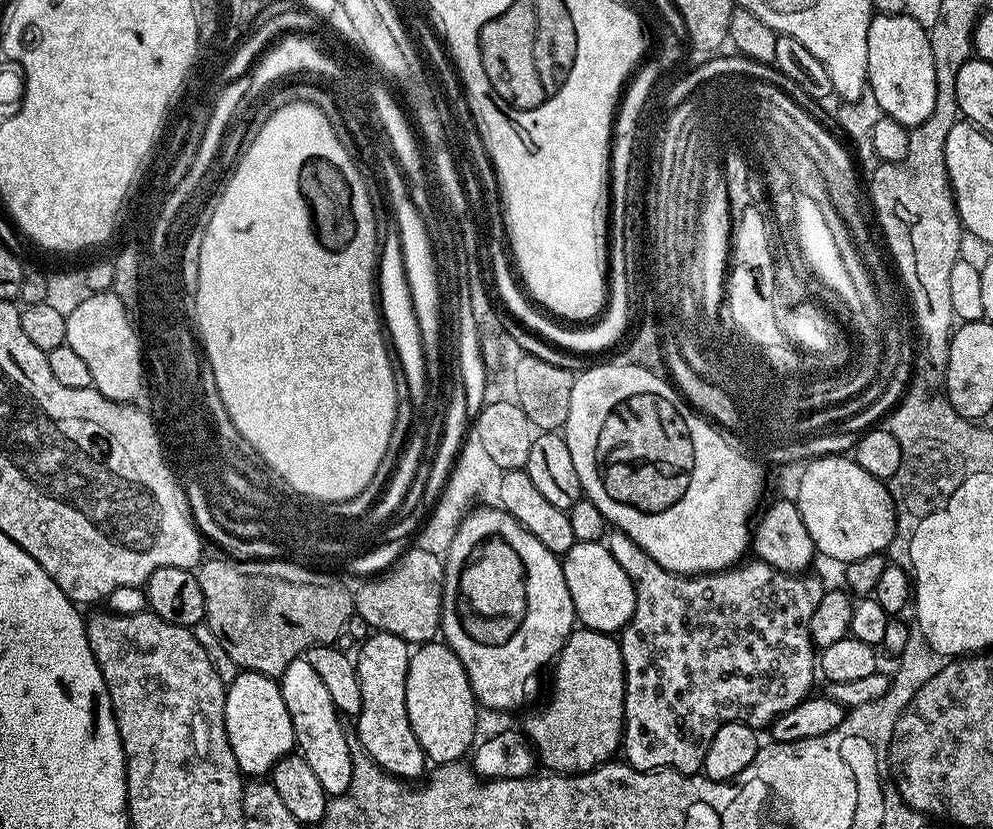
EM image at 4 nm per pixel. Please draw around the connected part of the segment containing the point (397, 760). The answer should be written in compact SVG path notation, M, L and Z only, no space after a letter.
M373 631L368 639L359 645L359 648L360 653L354 656L356 676L360 679L360 721L356 724L356 732L360 735L359 747L367 752L372 761L379 768L384 769L389 776L403 778L408 782L415 781L412 780L415 776L425 775L426 757L418 738L414 738L414 730L406 714L406 674L408 673L410 645L389 632Z

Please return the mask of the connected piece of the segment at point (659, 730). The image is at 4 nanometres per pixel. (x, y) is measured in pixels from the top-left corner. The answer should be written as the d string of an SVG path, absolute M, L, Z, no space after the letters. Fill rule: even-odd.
M612 530L607 533L606 546L610 550L614 562L618 562L618 566L622 566L622 570L626 570L636 595L634 614L618 636L620 653L624 663L622 756L624 752L623 759L632 768L637 768L639 772L671 770L682 773L699 773L704 766L706 750L710 750L710 742L722 726L726 726L735 720L743 720L751 728L764 730L784 712L790 711L792 707L798 706L809 698L813 691L811 688L816 676L818 680L818 652L813 645L812 635L810 634L810 618L814 614L814 610L818 610L818 602L824 597L826 591L826 585L818 577L812 576L813 574L779 572L774 566L755 558L749 559L749 564L741 562L733 567L725 568L723 572L705 572L703 574L671 572L662 566L658 566L658 562L654 562L654 558L650 558L650 554L646 554L646 550L642 550L642 546L638 546L638 542L634 542L634 538L630 538L625 532L619 530ZM672 672L680 674L680 676L670 680L666 674L672 674ZM686 674L690 674L690 680L684 678Z

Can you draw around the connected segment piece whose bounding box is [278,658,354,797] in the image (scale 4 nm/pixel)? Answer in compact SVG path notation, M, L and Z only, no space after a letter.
M308 658L290 662L286 670L278 678L282 702L286 702L286 710L290 710L290 722L294 726L296 748L299 755L314 770L318 782L322 782L322 790L329 797L341 796L352 785L353 745L348 745L348 736L340 725L340 716L336 713L336 700L328 689L320 672Z

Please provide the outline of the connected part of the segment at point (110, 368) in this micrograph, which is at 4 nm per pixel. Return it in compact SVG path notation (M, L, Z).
M112 290L93 292L81 302L66 322L66 343L86 361L92 387L106 398L132 402L144 384L146 361L141 353L141 340L132 325L129 312Z

